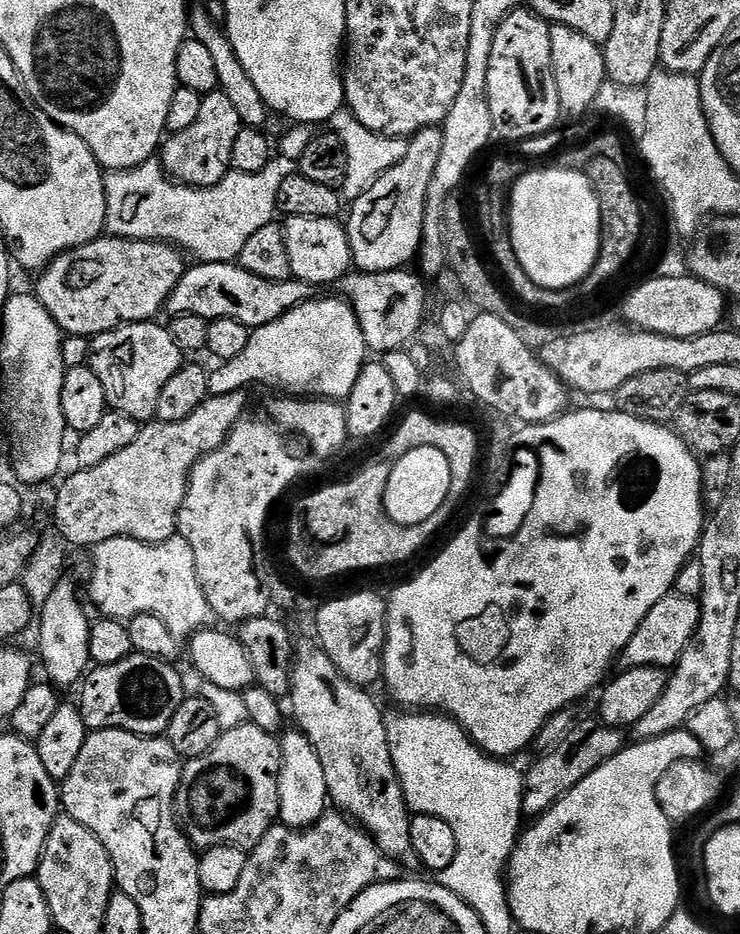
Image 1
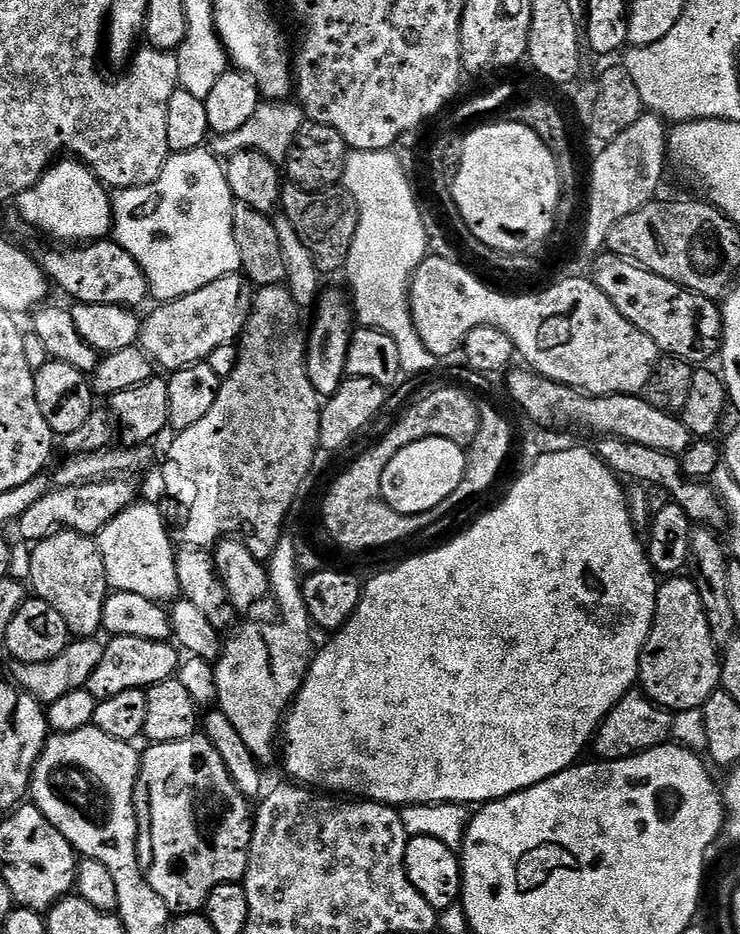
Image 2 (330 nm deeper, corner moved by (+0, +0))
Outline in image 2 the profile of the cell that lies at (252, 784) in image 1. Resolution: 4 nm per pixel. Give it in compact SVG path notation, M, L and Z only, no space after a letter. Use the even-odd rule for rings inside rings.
M197 734L191 736L190 738L186 738L182 742L170 742L169 744L152 744L149 747L149 752L146 751L143 753L142 756L142 780L143 783L146 785L148 783L148 804L152 807L152 865L147 865L146 868L146 879L148 883L151 885L152 889L156 891L158 896L162 898L164 902L166 902L169 906L169 909L173 913L176 914L196 914L201 911L207 905L208 899L210 898L210 894L217 888L218 886L222 886L223 884L235 884L237 882L243 881L244 876L248 873L248 859L252 855L252 833L254 831L254 808L250 805L249 797L244 796L238 790L238 786L234 782L234 778L230 776L230 770L226 768L226 762L222 762L222 754L218 754L218 750L214 750L214 746L211 742L208 741L207 736L203 734Z

